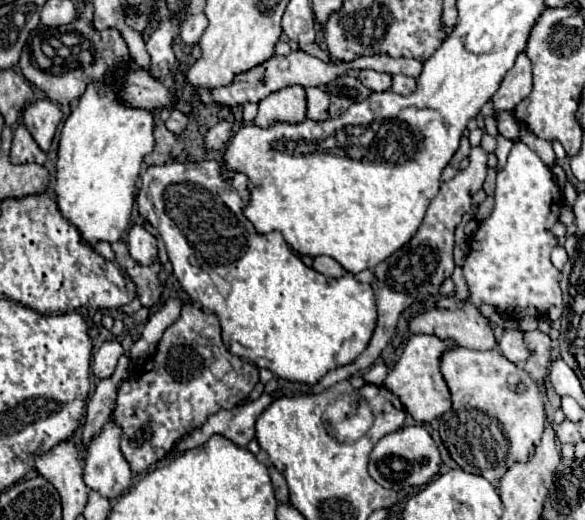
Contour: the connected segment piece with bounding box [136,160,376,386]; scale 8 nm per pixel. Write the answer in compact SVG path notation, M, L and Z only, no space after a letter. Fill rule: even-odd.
M202 160L202 162L166 162L162 166L148 166L142 170L140 178L142 178L142 186L140 186L140 192L138 192L138 214L140 218L148 220L156 230L158 234L162 236L164 240L164 246L166 246L166 252L168 252L168 258L172 262L172 268L174 268L174 276L178 278L180 286L188 292L188 296L192 300L198 300L204 308L212 310L218 320L220 320L220 326L222 326L222 340L224 340L224 346L228 348L228 352L240 356L240 358L246 358L248 362L256 364L258 368L268 368L272 374L276 374L278 378L282 380L288 380L288 382L302 382L302 384L314 384L318 382L322 376L326 376L326 372L330 370L336 370L338 366L346 366L350 362L354 362L354 358L358 358L358 354L362 354L362 350L366 350L372 334L374 334L374 326L376 326L376 304L374 304L374 294L372 294L372 288L370 284L360 284L354 280L352 274L346 274L342 278L326 278L322 274L318 274L316 270L308 268L300 256L296 256L290 246L286 244L286 240L282 238L280 232L270 232L270 234L256 234L254 226L244 218L242 214L242 208L248 204L248 190L246 190L246 176L244 174L236 174L230 182L224 182L222 176L222 162L214 162L214 160ZM236 190L240 190L240 198L236 198Z

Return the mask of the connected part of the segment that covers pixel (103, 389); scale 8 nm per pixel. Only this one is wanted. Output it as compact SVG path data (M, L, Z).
M122 356L116 364L114 374L106 380L100 380L92 398L88 400L86 424L84 424L84 436L82 436L84 444L88 444L92 440L92 436L102 430L104 422L112 414L118 390L120 390L122 382L126 382L126 378L128 378L128 362L130 362L128 356Z

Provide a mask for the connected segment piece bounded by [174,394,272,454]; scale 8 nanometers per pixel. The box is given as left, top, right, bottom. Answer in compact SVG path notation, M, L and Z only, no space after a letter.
M262 394L258 400L254 402L244 402L232 410L220 410L218 414L212 414L204 426L200 426L198 430L190 430L190 434L186 434L186 438L180 438L174 446L174 452L184 454L186 450L200 446L202 442L206 442L212 434L220 434L224 438L230 438L236 446L248 446L248 442L256 436L256 418L264 412L264 408L268 408L272 402L270 394Z

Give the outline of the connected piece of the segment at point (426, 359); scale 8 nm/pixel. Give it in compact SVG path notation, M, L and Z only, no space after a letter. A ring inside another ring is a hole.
M414 334L406 342L398 364L388 372L384 386L402 400L406 412L416 422L432 422L434 418L440 418L444 412L448 412L452 408L450 390L446 386L446 380L440 374L440 360L442 360L442 354L446 354L446 350L454 350L454 348L458 348L458 344L454 340Z

